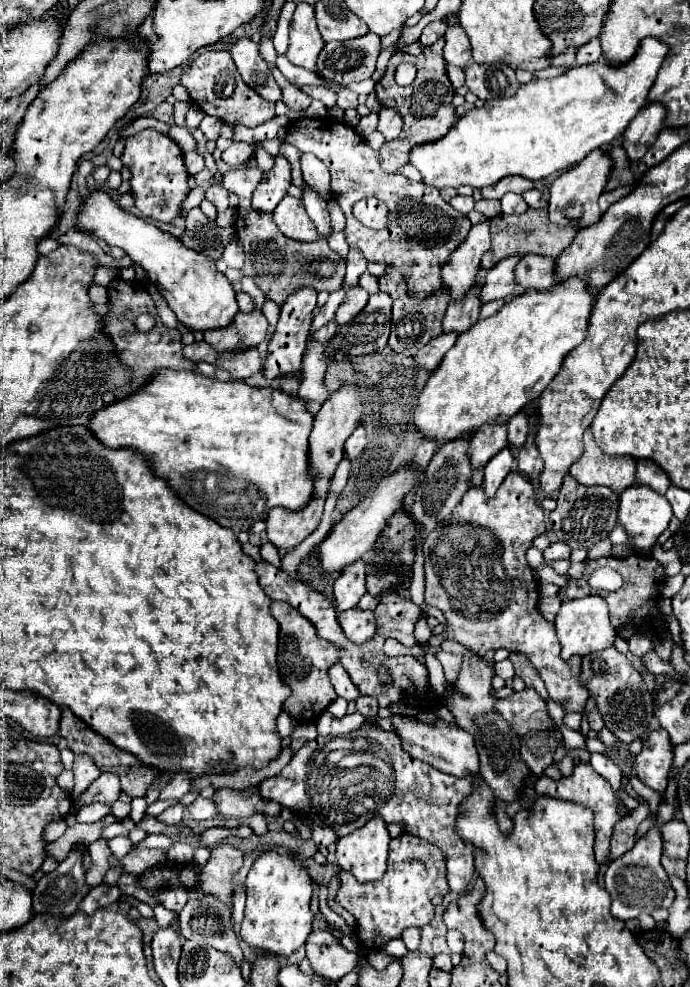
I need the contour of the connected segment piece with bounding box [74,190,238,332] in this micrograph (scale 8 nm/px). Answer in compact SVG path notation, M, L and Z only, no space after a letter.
M92 190L86 198L82 198L74 228L94 234L108 246L122 248L136 264L144 268L144 272L158 286L160 294L164 296L176 318L190 330L204 332L224 328L238 312L236 292L230 280L216 270L214 260L204 258L204 254L196 254L194 250L188 250L176 236L162 232L152 222L146 222L122 210L106 190Z

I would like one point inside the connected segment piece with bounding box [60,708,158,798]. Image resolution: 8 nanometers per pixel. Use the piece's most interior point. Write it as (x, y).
(135, 778)

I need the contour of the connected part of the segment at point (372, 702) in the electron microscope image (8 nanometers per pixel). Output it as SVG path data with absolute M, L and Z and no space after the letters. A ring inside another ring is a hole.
M361 695L355 702L356 711L366 717L375 718L378 714L379 705L374 697Z

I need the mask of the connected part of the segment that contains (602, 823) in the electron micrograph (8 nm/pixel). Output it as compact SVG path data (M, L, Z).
M580 762L574 768L574 774L570 778L560 778L560 780L550 780L546 776L540 776L534 782L534 788L538 794L544 796L552 796L552 798L560 798L560 800L570 800L576 804L582 804L586 808L594 810L594 830L596 830L596 860L604 862L610 850L610 836L612 836L612 828L614 824L620 820L618 812L616 812L616 798L614 792L610 788L610 784L606 782L606 778L602 778L588 762Z

